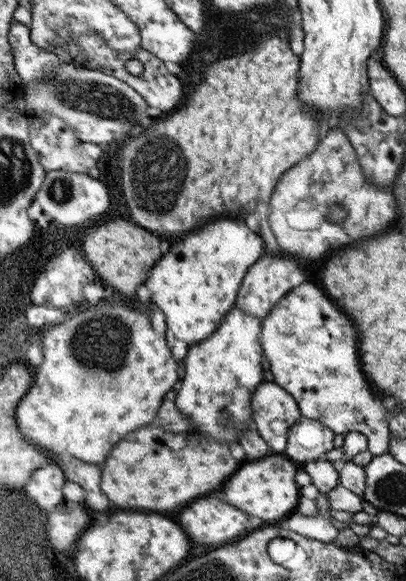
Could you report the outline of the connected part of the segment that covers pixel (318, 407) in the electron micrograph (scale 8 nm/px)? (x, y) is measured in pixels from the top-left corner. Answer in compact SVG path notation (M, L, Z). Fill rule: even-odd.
M304 280L282 296L260 322L260 347L269 362L273 382L295 400L301 416L310 418L332 430L334 434L356 431L367 439L367 451L372 456L389 454L390 433L386 422L389 412L381 405L381 397L373 390L361 364L357 362L357 338L349 318L341 314L325 296L319 284Z

